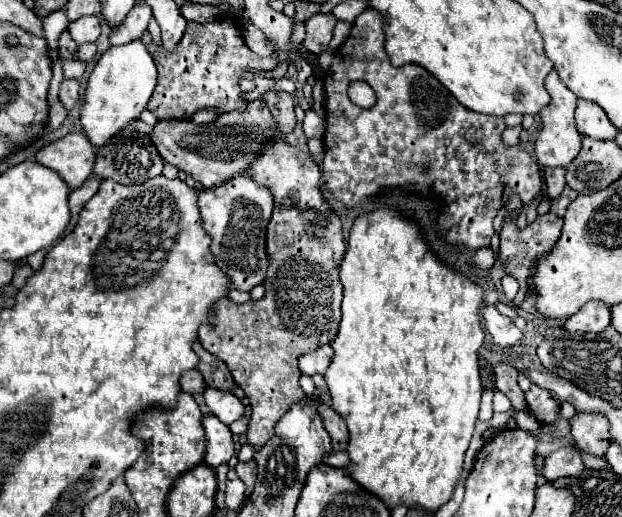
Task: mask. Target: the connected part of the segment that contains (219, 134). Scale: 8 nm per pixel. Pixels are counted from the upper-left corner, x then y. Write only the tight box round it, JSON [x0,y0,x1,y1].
[147,98,277,188]

